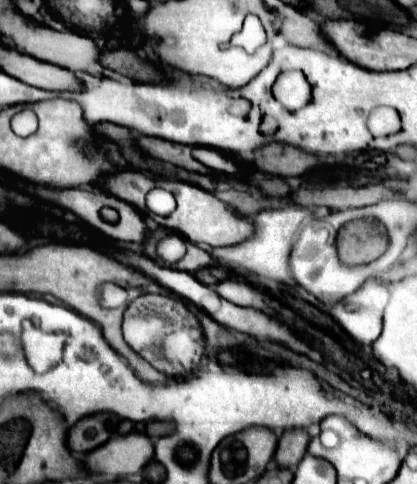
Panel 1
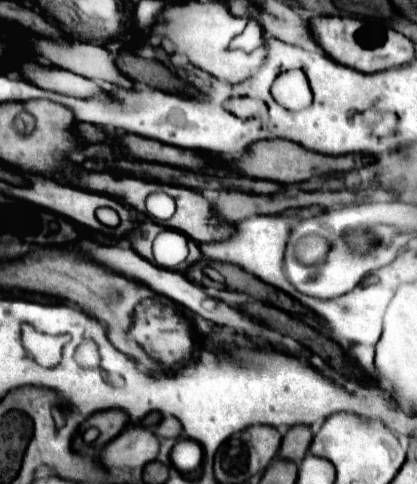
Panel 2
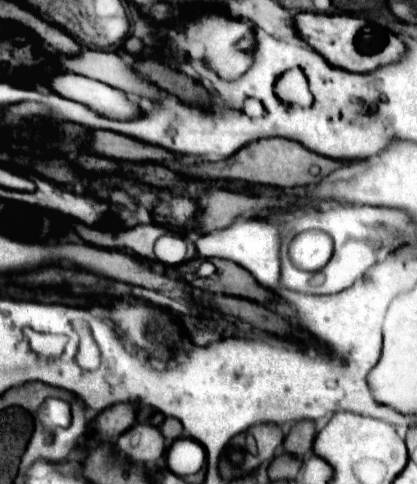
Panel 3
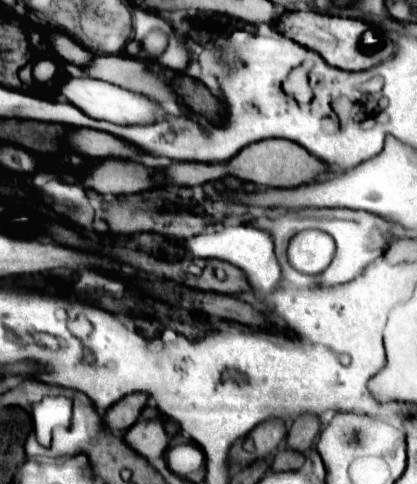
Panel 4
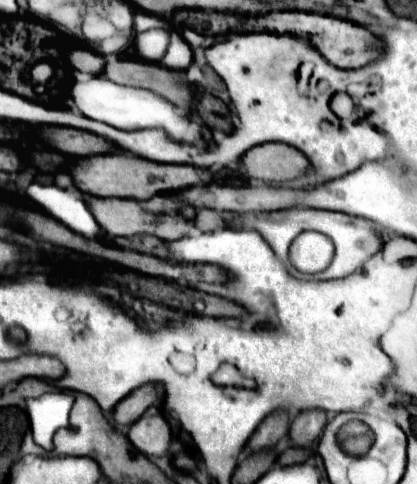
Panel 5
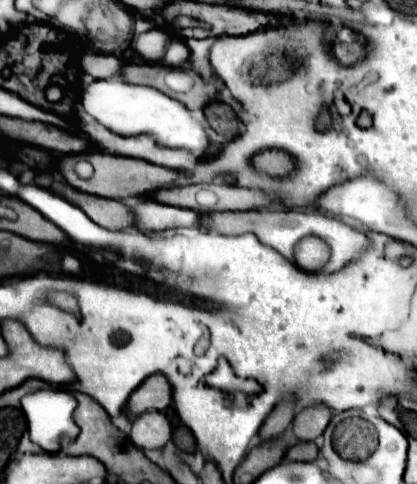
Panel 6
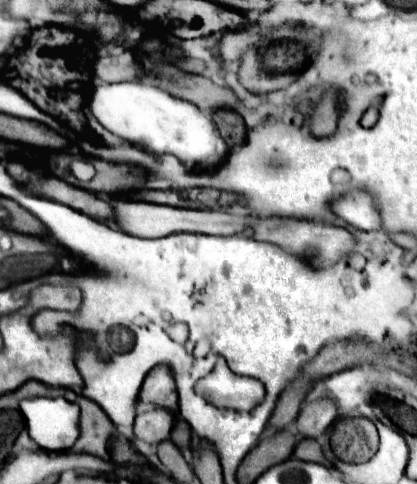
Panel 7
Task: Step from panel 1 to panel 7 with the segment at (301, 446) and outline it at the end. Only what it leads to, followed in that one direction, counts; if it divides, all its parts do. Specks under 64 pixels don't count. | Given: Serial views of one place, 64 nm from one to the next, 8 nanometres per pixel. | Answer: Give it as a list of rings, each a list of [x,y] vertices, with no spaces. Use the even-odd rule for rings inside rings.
[[[318,398],[314,402],[308,402],[302,406],[296,426],[298,432],[306,438],[316,438],[328,430],[328,426],[336,420],[338,406],[332,398]]]

